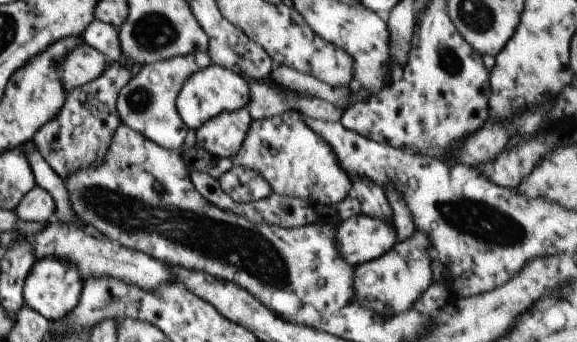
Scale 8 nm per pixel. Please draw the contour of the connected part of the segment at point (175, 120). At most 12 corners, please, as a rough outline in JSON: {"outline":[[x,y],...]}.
{"outline":[[207,52],[141,66],[118,94],[121,123],[181,150],[176,99]]}

